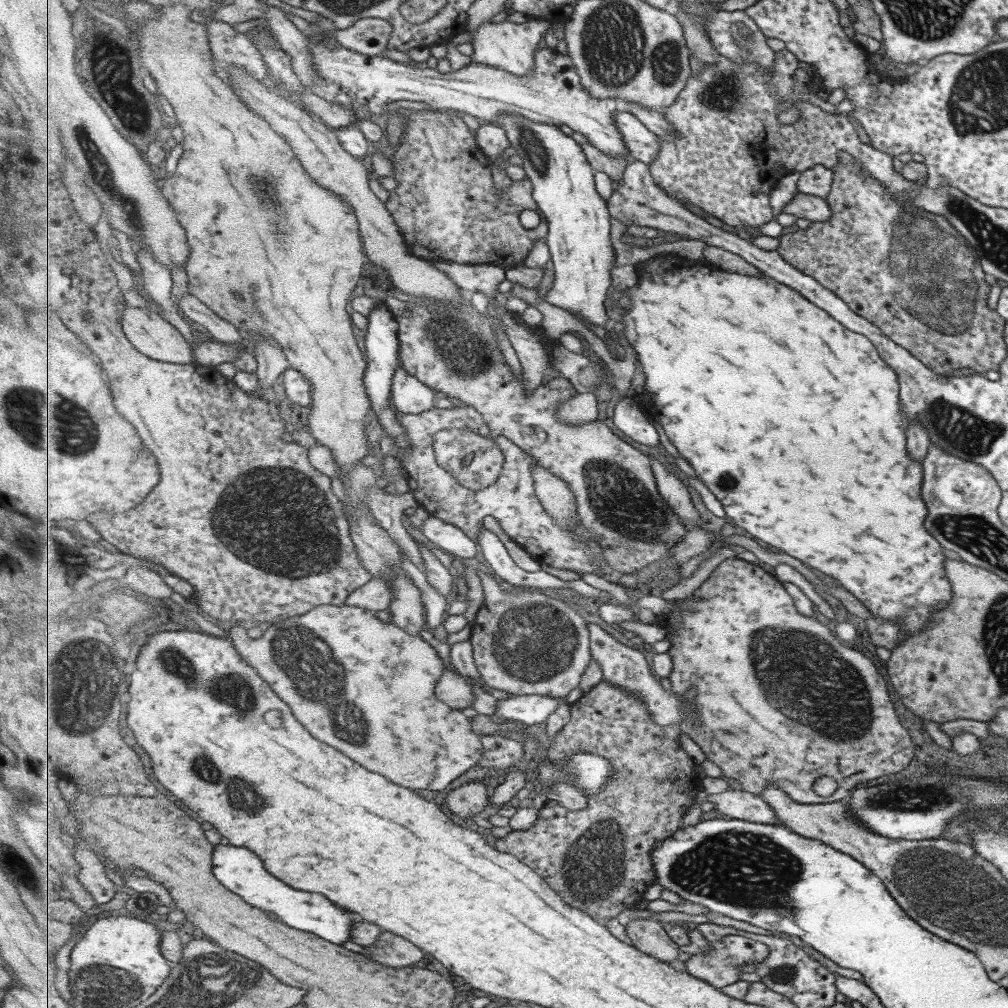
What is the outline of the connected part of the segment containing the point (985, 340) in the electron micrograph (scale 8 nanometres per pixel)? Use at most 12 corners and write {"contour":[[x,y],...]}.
{"contour":[[840,151],[783,258],[930,371],[997,371],[1004,320],[946,218]]}

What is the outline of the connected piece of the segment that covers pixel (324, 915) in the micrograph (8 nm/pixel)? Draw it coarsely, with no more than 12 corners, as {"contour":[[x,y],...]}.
{"contour":[[216,845],[216,878],[285,924],[342,945],[359,924],[276,878],[253,850]]}

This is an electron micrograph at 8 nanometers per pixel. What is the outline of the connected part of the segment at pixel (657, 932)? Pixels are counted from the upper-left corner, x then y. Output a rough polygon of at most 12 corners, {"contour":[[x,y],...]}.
{"contour":[[656,919],[626,926],[632,945],[663,962],[675,962],[679,946]]}

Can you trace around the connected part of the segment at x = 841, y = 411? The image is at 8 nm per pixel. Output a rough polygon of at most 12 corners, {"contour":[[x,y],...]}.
{"contour":[[638,264],[641,408],[894,649],[950,599],[897,375],[763,273]]}

